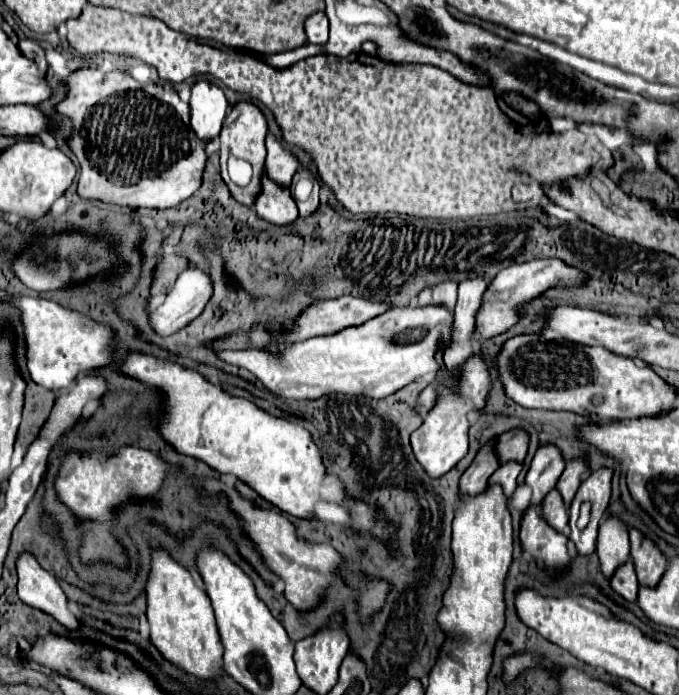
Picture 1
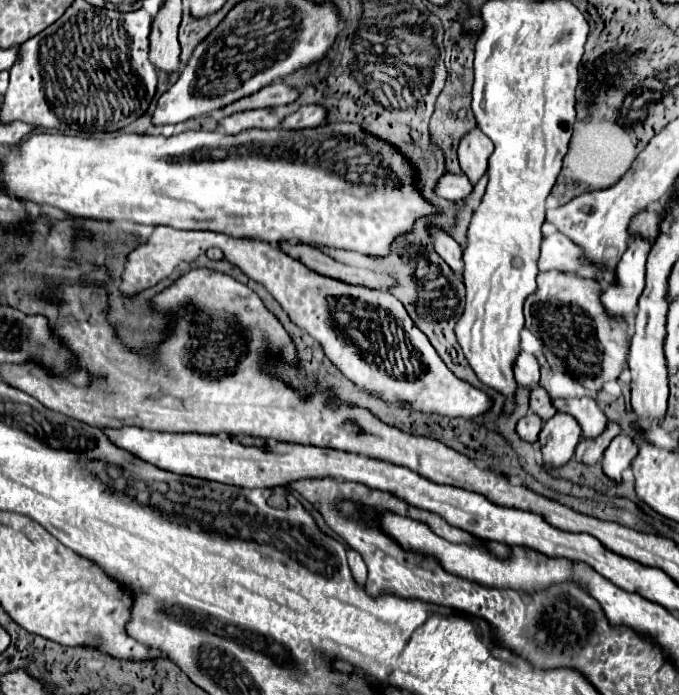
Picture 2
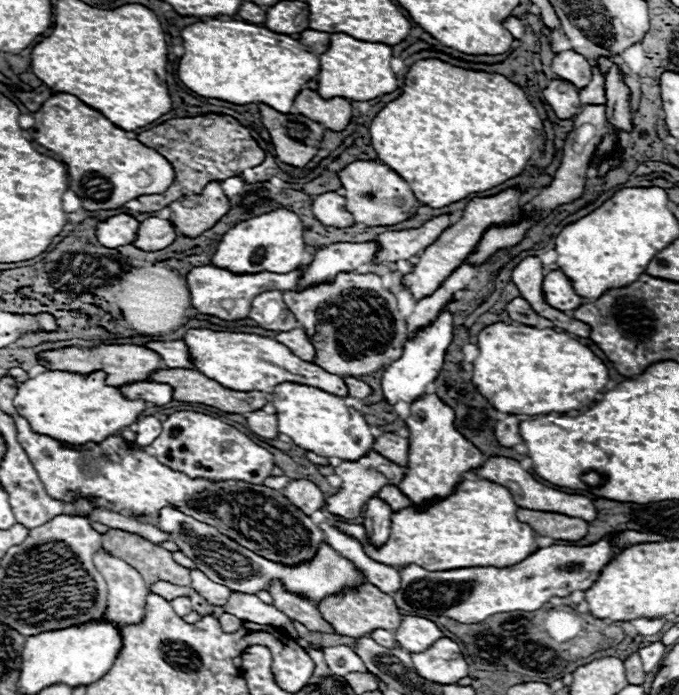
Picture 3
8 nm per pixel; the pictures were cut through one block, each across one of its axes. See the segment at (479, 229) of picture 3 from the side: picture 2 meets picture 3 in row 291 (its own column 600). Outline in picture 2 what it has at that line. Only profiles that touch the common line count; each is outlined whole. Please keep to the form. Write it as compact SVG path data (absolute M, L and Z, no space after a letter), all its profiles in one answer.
M562 398L554 400L554 406L558 412L566 412L576 418L582 428L582 438L598 438L608 426L608 418L594 398Z

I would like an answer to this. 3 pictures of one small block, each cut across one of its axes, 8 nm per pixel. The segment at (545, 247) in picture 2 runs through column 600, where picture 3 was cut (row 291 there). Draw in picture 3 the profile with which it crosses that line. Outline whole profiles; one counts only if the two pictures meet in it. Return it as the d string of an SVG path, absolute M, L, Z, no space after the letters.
M268 290L268 292L258 294L252 300L250 318L254 322L258 322L258 326L262 326L266 330L276 330L276 332L288 332L288 330L300 326L298 320L294 318L294 314L282 302L280 290Z

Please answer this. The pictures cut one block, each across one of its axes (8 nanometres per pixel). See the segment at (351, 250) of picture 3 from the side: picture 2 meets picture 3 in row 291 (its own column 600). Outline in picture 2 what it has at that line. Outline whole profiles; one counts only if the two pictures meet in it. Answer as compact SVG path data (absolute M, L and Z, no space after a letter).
M634 238L628 244L628 250L624 252L618 268L616 268L616 280L606 286L600 300L604 304L604 310L610 318L622 318L628 320L632 310L636 308L636 302L644 290L646 284L646 258L650 252L650 242Z

